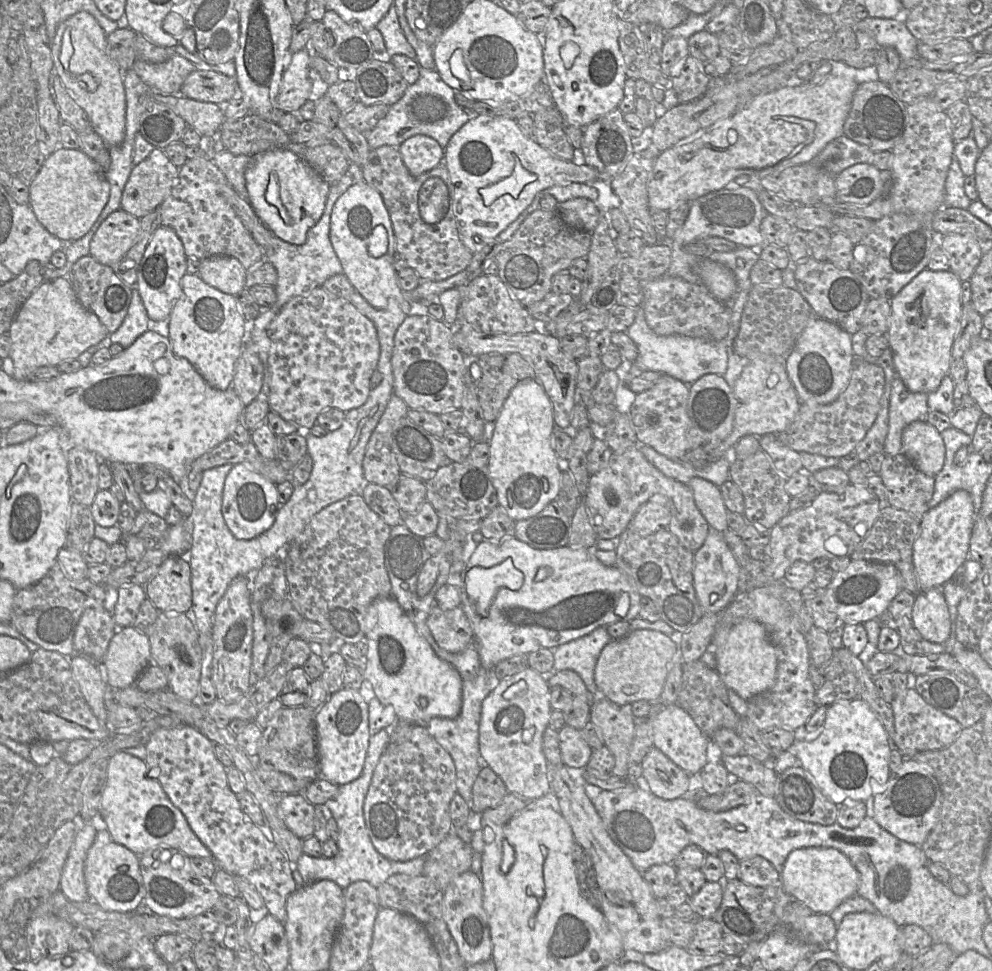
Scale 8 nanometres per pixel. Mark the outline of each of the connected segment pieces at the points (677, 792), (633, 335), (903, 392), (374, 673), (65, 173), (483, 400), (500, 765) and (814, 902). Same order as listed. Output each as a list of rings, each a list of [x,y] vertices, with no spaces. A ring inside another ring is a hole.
[[[653,746],[641,762],[650,790],[663,799],[682,797],[689,789],[690,775]]]
[[[639,306],[635,308],[635,311],[635,320],[628,328],[627,334],[636,344],[638,356],[634,362],[626,363],[624,366],[631,376],[637,376],[643,371],[654,371],[672,376],[687,386],[691,386],[705,374],[724,376],[728,362],[724,339],[721,341],[707,341],[683,335],[657,335],[647,325],[643,307]]]
[[[896,376],[892,382],[889,400],[888,433],[884,454],[903,454],[903,430],[914,421],[927,421],[928,412],[928,394],[909,391],[901,378]]]
[[[393,596],[378,598],[369,606],[365,617],[368,645],[363,676],[373,687],[376,697],[392,705],[399,720],[424,724],[434,717],[453,719],[462,708],[462,679],[457,669],[441,659],[416,628]]]
[[[59,148],[46,157],[40,171],[29,184],[29,205],[38,221],[54,236],[73,242],[82,238],[92,228],[110,195],[110,184],[101,166],[81,150]]]
[[[488,353],[478,356],[481,378],[476,381],[477,395],[485,421],[495,422],[511,390],[523,379],[535,378],[532,365],[517,353]]]
[[[531,667],[500,680],[483,701],[479,728],[480,753],[489,768],[502,779],[509,793],[520,798],[539,799],[551,792],[548,762],[542,745],[551,711],[550,686]]]
[[[805,847],[793,850],[780,873],[781,887],[794,900],[816,914],[830,914],[846,899],[857,894],[859,873],[848,857],[831,847]]]

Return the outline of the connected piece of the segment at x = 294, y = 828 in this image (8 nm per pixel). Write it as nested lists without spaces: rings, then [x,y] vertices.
[[[300,794],[278,796],[281,817],[287,828],[298,838],[313,836],[315,806]]]

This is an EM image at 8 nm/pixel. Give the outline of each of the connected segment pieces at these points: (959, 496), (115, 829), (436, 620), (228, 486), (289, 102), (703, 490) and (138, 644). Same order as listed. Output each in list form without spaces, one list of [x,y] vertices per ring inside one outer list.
[[[957,490],[930,508],[920,521],[920,532],[913,544],[913,564],[920,591],[942,586],[969,558],[969,544],[975,521],[972,497],[965,490]]]
[[[124,751],[109,758],[99,813],[111,838],[138,857],[153,847],[163,847],[177,849],[188,857],[214,859],[191,830],[183,813],[169,800],[159,781],[149,776],[149,770],[142,759]]]
[[[435,604],[427,624],[438,646],[450,653],[460,653],[473,644],[472,626],[461,607],[444,610]]]
[[[246,464],[233,465],[224,483],[222,514],[235,538],[250,540],[266,532],[273,525],[280,506],[277,484]]]
[[[305,48],[292,53],[285,69],[274,106],[284,112],[296,112],[313,97],[313,83],[310,80],[311,49]]]
[[[692,478],[688,484],[695,504],[709,526],[723,532],[728,529],[727,508],[724,505],[720,488],[714,483],[700,478]]]
[[[132,626],[118,628],[103,663],[108,684],[115,688],[134,686],[141,672],[152,663],[148,636]]]

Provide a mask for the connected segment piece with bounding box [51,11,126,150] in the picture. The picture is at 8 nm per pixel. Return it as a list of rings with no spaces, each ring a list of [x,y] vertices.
[[[81,11],[59,24],[51,42],[51,54],[53,72],[86,112],[93,130],[109,150],[109,147],[119,145],[125,137],[126,96],[123,72],[107,55],[106,37],[97,20],[90,13]]]

